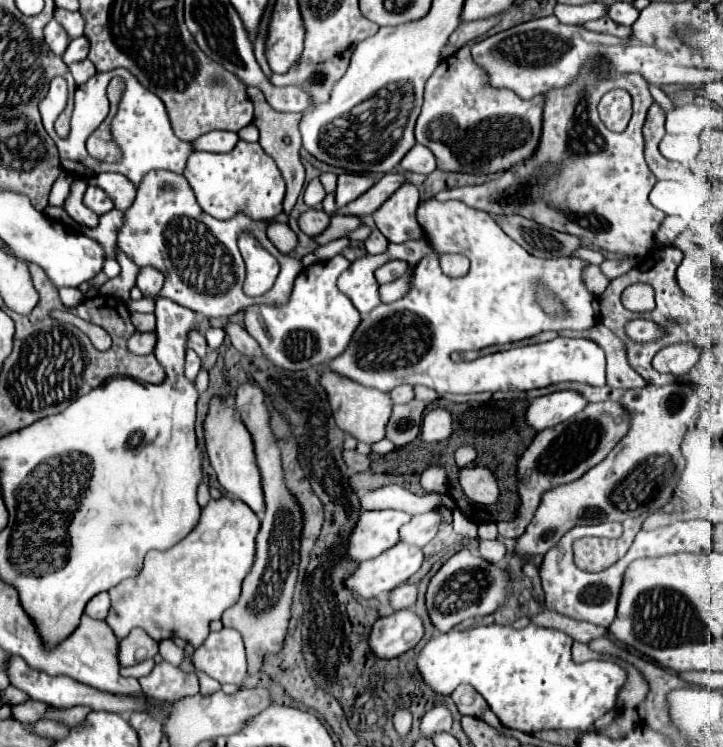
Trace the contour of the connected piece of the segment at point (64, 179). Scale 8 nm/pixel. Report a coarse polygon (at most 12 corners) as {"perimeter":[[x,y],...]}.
{"perimeter":[[60,173],[52,185],[48,203],[62,207],[72,177]]}

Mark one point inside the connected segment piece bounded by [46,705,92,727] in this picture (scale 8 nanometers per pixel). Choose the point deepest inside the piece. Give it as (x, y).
(74, 716)

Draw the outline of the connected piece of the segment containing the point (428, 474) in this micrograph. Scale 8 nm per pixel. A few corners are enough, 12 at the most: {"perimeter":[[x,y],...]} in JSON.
{"perimeter":[[428,467],[420,475],[426,493],[446,493],[446,471]]}

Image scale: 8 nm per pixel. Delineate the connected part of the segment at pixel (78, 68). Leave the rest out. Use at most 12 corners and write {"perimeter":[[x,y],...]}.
{"perimeter":[[84,59],[70,65],[76,85],[96,73],[92,61]]}

